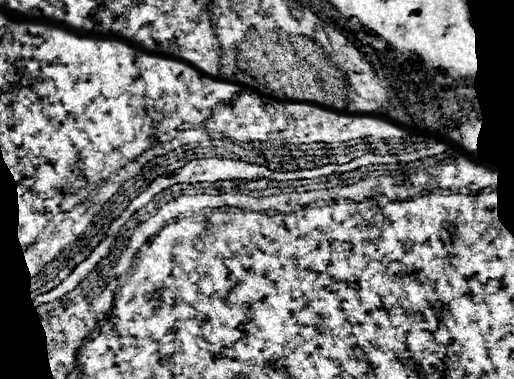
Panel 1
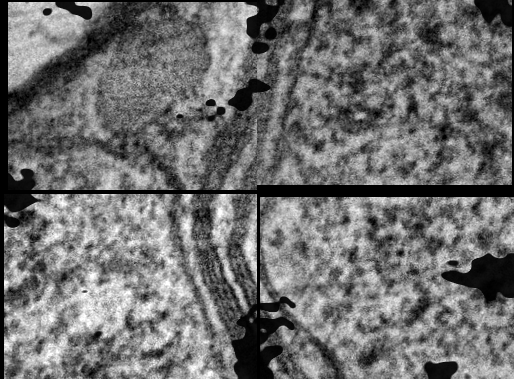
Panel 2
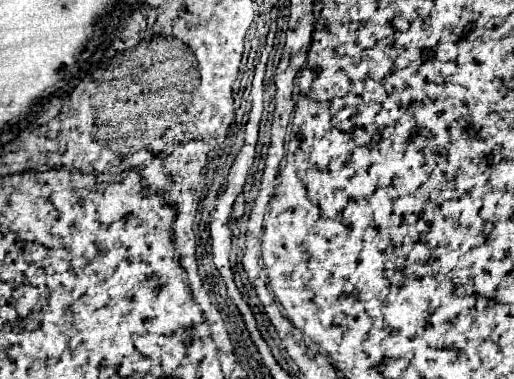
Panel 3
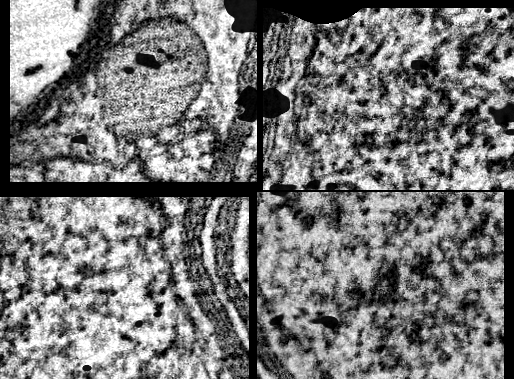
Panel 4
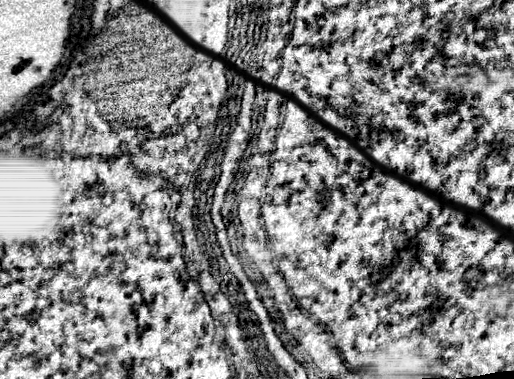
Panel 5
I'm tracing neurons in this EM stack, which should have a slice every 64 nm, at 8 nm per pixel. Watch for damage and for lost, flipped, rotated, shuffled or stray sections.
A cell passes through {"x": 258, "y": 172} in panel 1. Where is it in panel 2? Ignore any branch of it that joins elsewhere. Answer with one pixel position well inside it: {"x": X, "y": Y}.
{"x": 223, "y": 216}

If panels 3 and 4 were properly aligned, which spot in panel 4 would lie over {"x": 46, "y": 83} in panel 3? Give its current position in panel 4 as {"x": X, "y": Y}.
{"x": 56, "y": 75}

